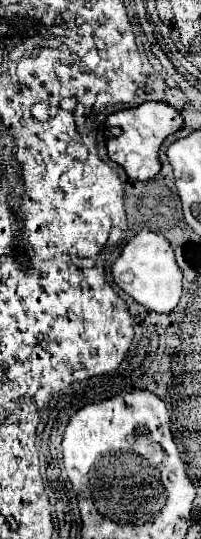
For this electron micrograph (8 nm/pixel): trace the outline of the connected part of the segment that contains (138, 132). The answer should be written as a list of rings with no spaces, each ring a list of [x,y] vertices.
[[[143,102],[135,108],[119,110],[105,120],[105,142],[107,142],[107,156],[115,164],[119,164],[129,180],[149,180],[153,178],[161,164],[159,164],[159,146],[169,134],[175,134],[183,126],[181,114],[165,102]]]

